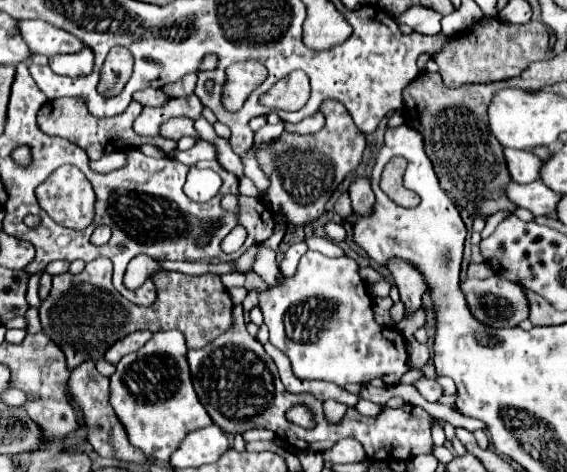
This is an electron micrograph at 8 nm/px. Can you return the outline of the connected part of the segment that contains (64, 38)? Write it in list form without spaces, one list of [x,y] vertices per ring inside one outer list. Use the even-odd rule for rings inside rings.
[[[19,21],[19,31],[33,53],[47,57],[61,53],[79,53],[85,47],[81,39],[47,21]]]

